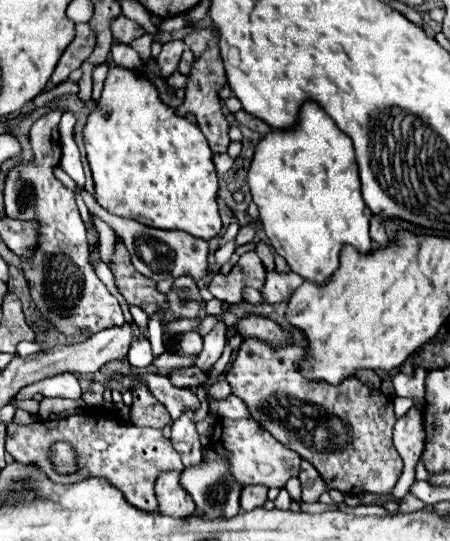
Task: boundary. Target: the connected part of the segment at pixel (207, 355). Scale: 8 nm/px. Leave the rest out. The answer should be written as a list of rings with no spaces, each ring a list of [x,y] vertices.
[[[218,324],[218,330],[210,332],[204,336],[204,350],[196,360],[196,366],[202,372],[210,372],[210,368],[220,360],[222,352],[226,346],[226,336],[224,336],[224,324]]]

